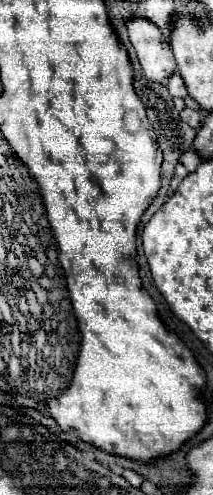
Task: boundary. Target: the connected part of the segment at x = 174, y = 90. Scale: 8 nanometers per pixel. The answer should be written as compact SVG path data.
M174 72L174 76L170 76L170 82L168 82L168 92L172 96L180 96L180 98L186 98L188 92L186 92L186 86L184 86L184 80L178 72Z

